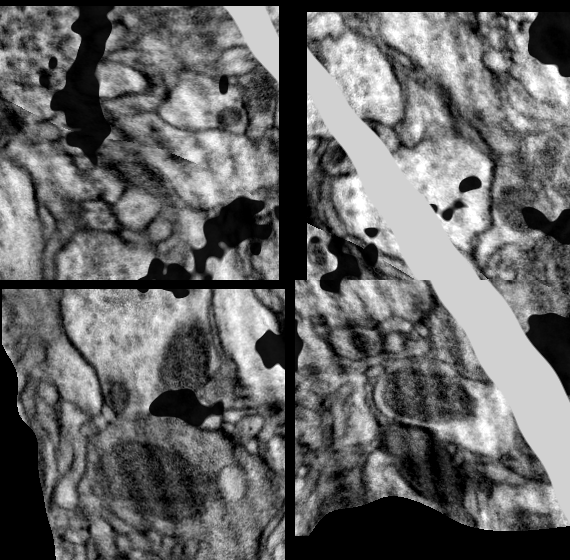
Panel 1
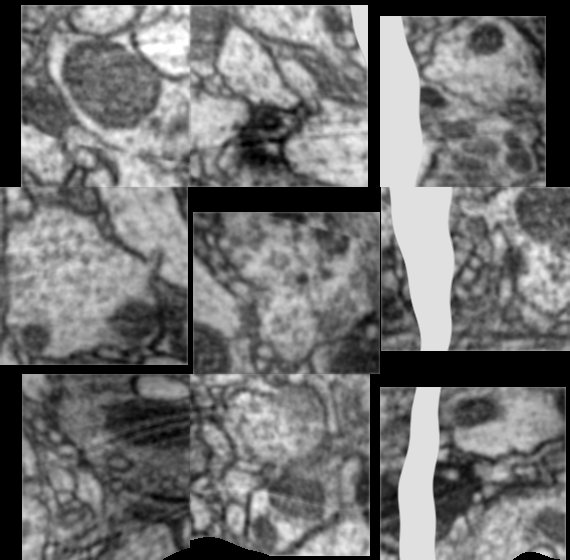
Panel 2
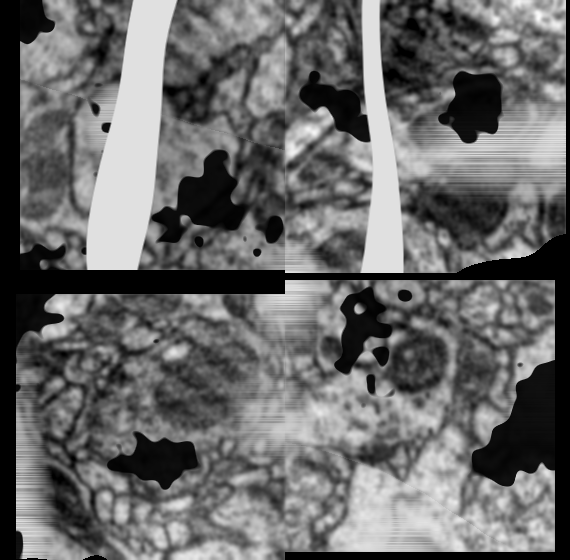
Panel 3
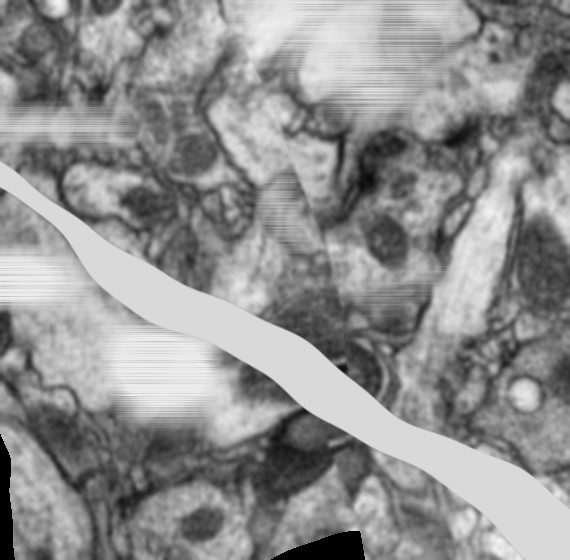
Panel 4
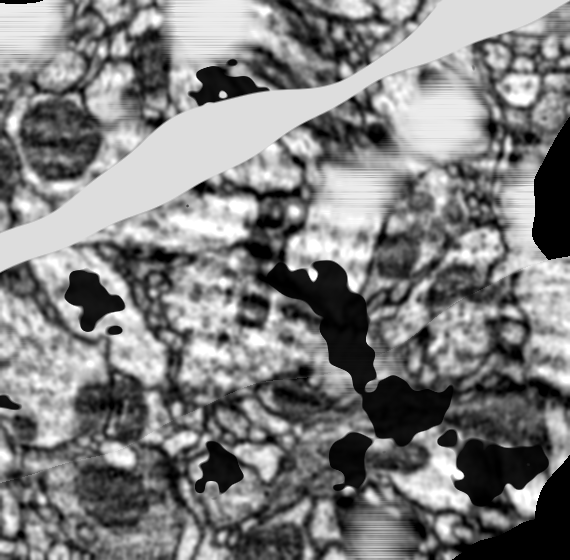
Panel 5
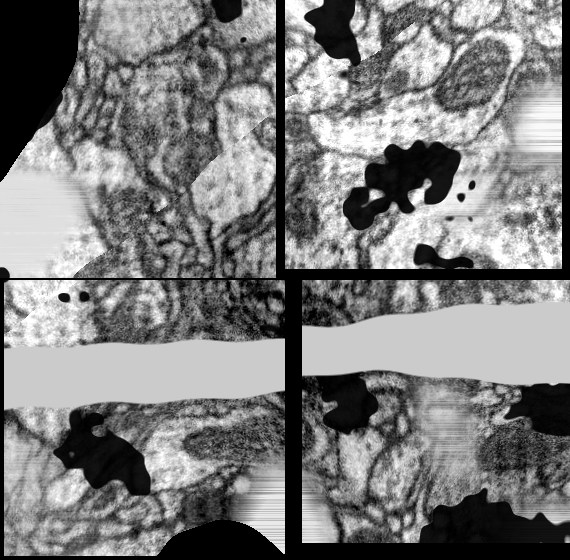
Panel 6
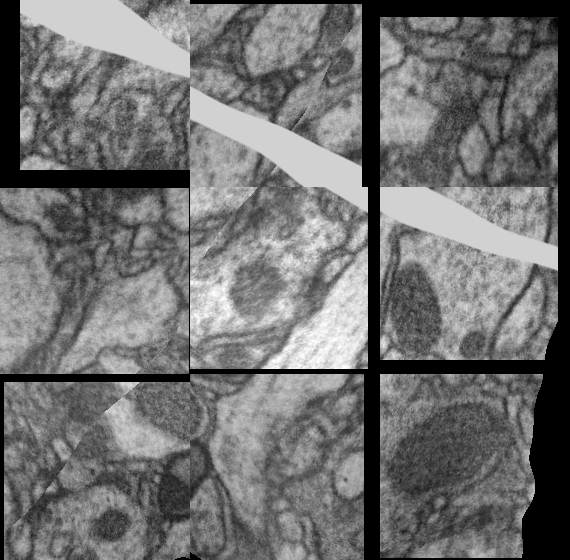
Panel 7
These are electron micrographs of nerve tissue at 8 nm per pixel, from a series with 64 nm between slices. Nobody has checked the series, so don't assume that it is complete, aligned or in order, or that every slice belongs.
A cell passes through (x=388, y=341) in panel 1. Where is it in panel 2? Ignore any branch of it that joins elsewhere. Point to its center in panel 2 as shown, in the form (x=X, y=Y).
(x=388, y=281)

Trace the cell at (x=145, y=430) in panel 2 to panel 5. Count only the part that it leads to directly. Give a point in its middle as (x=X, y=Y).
(x=133, y=517)

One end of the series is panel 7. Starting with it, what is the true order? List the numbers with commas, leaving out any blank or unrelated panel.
7, 4, 1, 3, 6, 5, 2

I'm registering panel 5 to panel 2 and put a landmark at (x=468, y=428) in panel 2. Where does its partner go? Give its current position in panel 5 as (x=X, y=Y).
(x=408, y=472)

